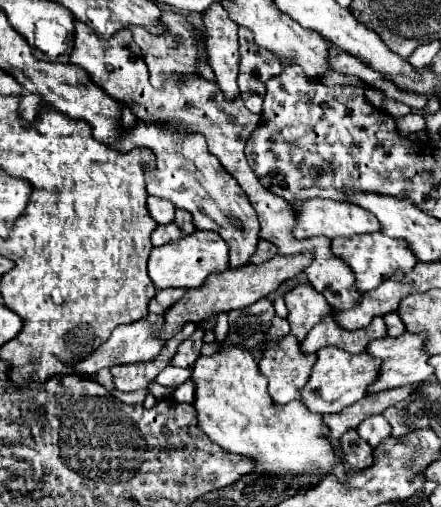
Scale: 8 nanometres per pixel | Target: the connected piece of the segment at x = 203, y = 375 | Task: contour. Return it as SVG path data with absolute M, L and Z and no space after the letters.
M226 346L214 356L200 356L192 368L194 382L194 408L198 412L198 428L220 448L248 456L258 462L258 472L264 474L290 474L296 478L310 478L304 484L316 484L322 476L336 474L338 480L346 480L344 464L334 456L332 444L322 436L328 434L328 428L322 422L322 416L310 412L302 400L294 400L290 404L274 404L266 390L266 378L258 372L258 364L250 352L238 346Z

